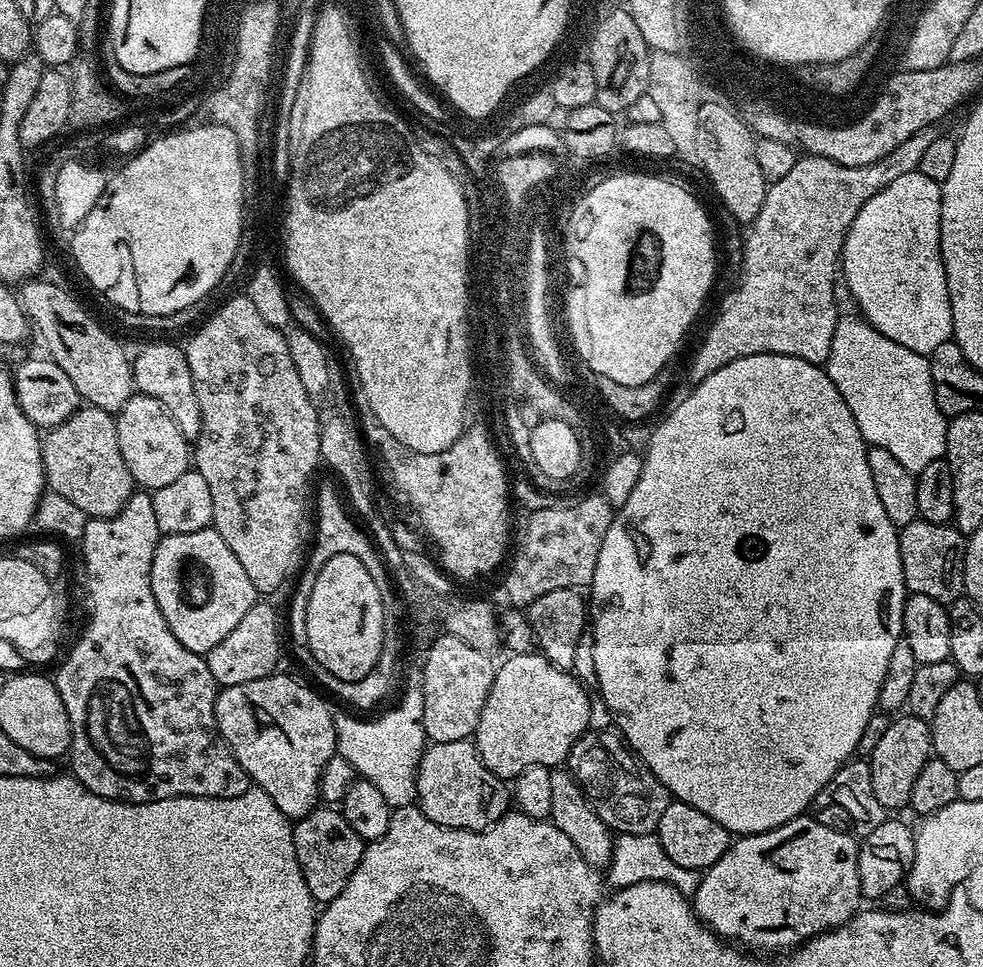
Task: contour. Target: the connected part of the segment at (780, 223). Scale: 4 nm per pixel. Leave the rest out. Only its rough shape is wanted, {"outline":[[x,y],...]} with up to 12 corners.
{"outline":[[804,154],[747,229],[740,289],[688,368],[754,354],[827,365],[858,210],[919,169]]}

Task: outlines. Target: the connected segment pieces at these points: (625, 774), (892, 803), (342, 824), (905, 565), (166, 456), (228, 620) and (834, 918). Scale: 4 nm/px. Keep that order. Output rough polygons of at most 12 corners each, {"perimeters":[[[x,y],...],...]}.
{"perimeters":[[[612,732],[567,771],[613,833],[653,835],[669,790]],[[900,714],[870,757],[874,798],[907,809],[932,755],[929,721]],[[317,806],[292,824],[294,854],[320,906],[364,853],[344,813]],[[899,529],[905,589],[945,606],[965,595],[965,533]],[[154,398],[115,417],[118,450],[141,489],[190,468],[190,444]],[[211,527],[161,535],[152,593],[201,654],[258,603]],[[801,814],[741,835],[696,914],[756,948],[861,907],[857,841]]]}

